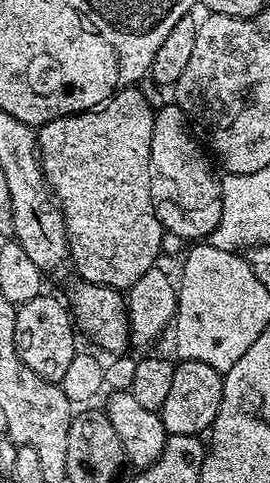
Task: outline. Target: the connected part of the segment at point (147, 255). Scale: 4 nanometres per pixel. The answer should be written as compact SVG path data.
M127 88L118 91L105 106L97 110L57 118L37 131L42 171L46 173L46 183L54 191L66 220L69 261L74 262L74 270L79 274L77 277L83 282L126 292L144 272L156 266L162 254L164 229L150 194L149 180L149 152L152 148L155 111L141 89Z

